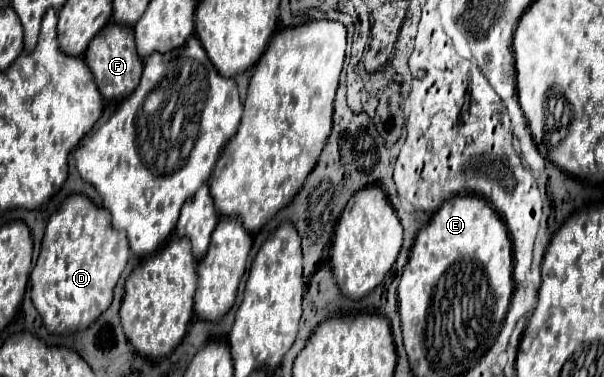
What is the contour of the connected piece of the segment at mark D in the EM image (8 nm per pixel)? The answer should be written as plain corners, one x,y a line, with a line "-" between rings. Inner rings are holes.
71,195
51,215
39,259
31,271
31,297
43,325
53,335
87,329
111,305
113,289
131,251
123,231
111,227
111,217
83,195

